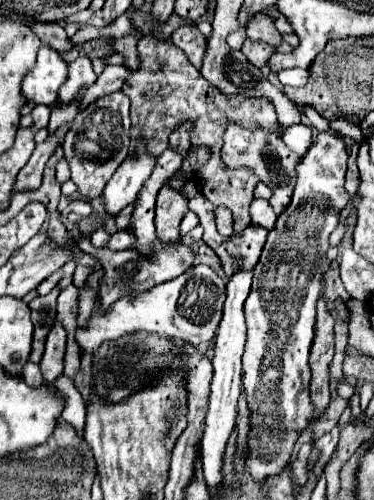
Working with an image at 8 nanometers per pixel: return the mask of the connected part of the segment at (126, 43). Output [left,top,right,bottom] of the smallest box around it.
[106,27,142,71]

